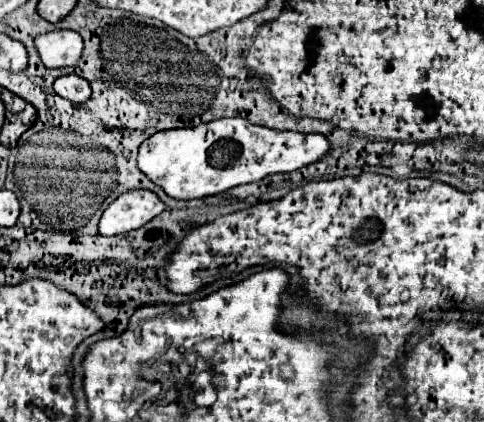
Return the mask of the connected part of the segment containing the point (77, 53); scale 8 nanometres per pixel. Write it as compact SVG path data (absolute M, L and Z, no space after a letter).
M54 30L38 36L36 48L46 68L76 66L82 56L82 36L74 30Z

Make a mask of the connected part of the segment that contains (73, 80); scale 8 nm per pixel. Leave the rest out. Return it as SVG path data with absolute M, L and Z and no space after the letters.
M62 76L54 82L54 90L58 92L58 96L74 102L74 104L84 104L90 100L92 96L92 88L88 84L88 80L80 78L80 76Z

